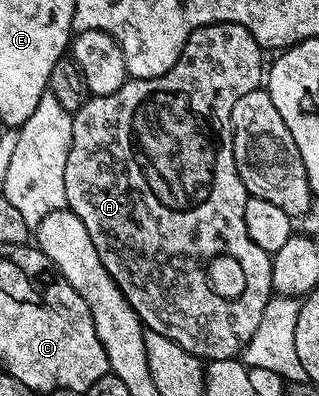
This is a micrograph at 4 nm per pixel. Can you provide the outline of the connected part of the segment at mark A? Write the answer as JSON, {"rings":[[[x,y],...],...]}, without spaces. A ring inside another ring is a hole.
{"rings":[[[219,22],[209,26],[199,26],[193,30],[190,40],[186,40],[180,58],[166,72],[157,78],[132,78],[124,83],[118,92],[110,96],[92,96],[82,109],[72,114],[72,139],[70,140],[70,156],[66,156],[66,200],[67,209],[73,210],[86,224],[86,232],[90,232],[90,240],[94,240],[94,248],[98,248],[98,260],[102,260],[102,268],[110,272],[110,276],[120,286],[128,303],[134,308],[141,323],[147,329],[160,333],[164,337],[179,344],[194,357],[207,360],[226,360],[236,358],[244,345],[252,339],[258,324],[262,321],[262,312],[269,298],[273,297],[272,259],[246,232],[246,200],[250,195],[238,176],[238,168],[234,164],[234,148],[232,147],[232,113],[234,104],[246,92],[261,89],[266,78],[265,51],[254,40],[254,36],[246,28],[229,22]],[[215,258],[229,258],[240,269],[242,283],[234,292],[226,292],[214,282],[208,282],[208,269]]]}

